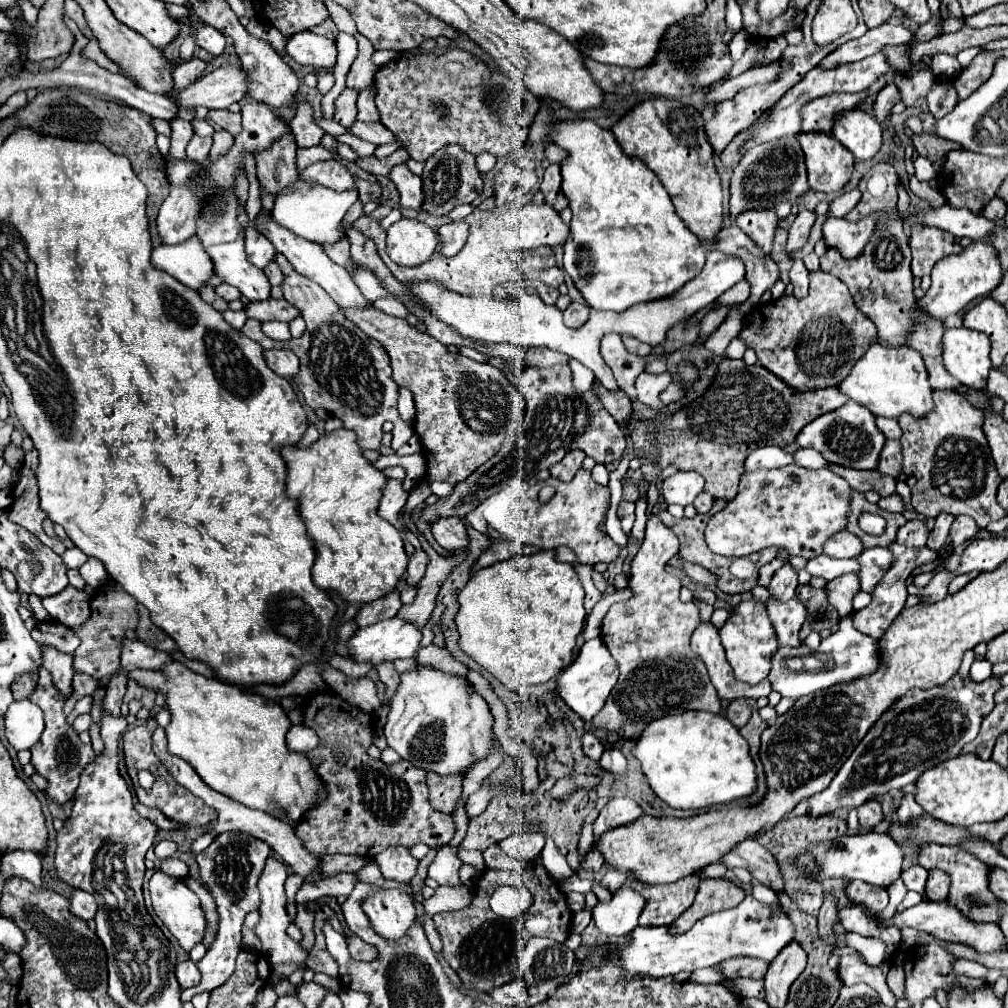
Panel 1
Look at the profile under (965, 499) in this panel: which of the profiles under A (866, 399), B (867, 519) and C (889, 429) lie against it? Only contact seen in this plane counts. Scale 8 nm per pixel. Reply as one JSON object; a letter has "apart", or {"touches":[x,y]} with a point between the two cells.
{"A":{"touches":[919,415]},"B":"apart","C":{"touches":[900,428]}}

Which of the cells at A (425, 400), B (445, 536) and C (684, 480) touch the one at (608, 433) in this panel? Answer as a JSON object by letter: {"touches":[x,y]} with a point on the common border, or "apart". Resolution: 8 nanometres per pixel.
{"A":{"touches":[475,470]},"B":{"touches":[448,516]},"C":"apart"}

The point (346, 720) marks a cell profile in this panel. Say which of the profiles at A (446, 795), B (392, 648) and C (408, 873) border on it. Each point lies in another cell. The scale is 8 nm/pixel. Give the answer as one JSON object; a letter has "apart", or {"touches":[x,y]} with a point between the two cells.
{"A":{"touches":[429,796]},"B":"apart","C":{"touches":[391,846]}}

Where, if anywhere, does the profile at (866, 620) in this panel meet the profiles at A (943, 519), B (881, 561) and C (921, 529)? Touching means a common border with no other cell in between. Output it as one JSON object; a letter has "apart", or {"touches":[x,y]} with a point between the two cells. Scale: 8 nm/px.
{"A":{"touches":[932,549]},"B":{"touches":[885,570]},"C":{"touches":[909,546]}}

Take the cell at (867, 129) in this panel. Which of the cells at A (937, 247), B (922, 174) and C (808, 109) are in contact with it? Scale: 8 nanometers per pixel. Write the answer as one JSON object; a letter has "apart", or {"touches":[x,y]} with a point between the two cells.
{"A":"apart","B":"apart","C":{"touches":[838,111]}}

